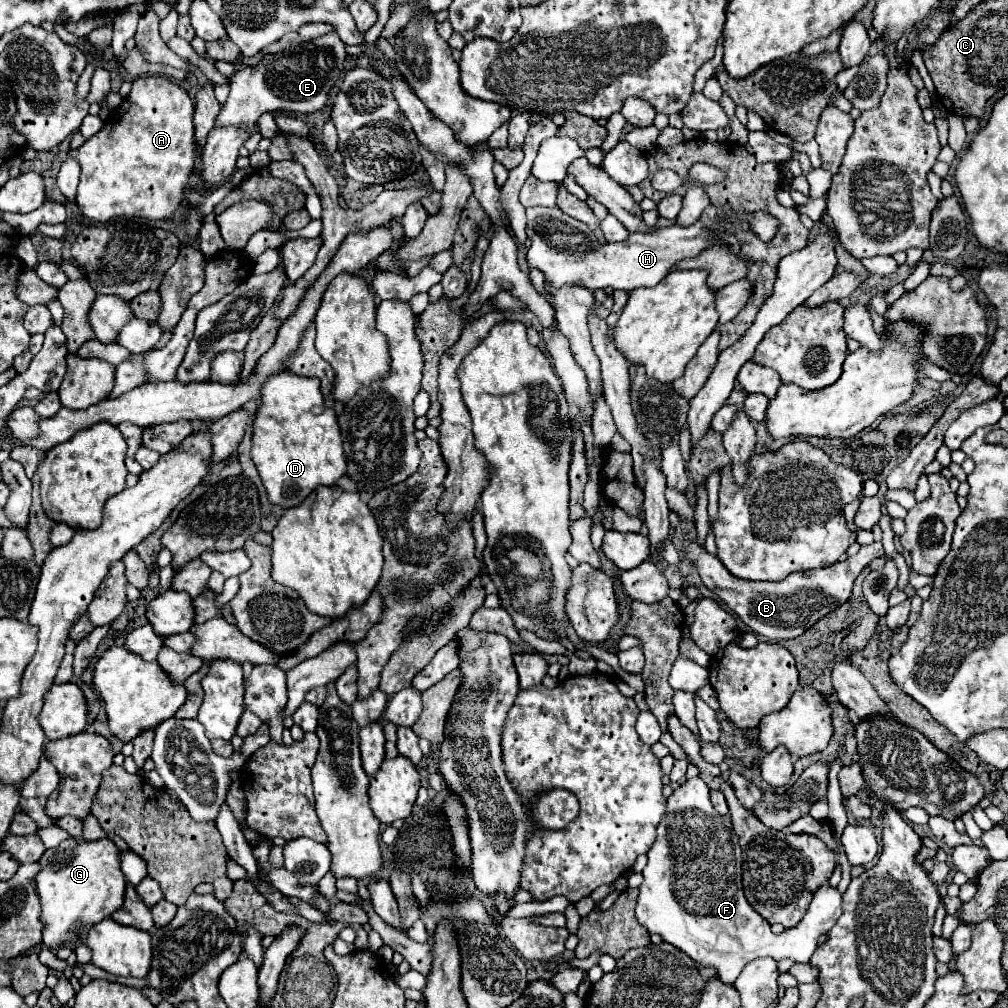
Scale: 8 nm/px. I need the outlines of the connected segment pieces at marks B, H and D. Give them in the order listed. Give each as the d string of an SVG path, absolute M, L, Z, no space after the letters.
M875 541L871 545L863 545L857 555L847 557L845 561L839 561L839 563L833 563L833 565L821 567L821 569L807 569L801 573L791 573L791 577L787 577L783 581L767 583L767 581L743 581L743 579L731 575L717 557L709 555L697 543L685 543L683 549L689 555L689 559L695 563L705 587L709 587L721 601L725 601L751 631L755 631L757 635L763 635L771 641L795 639L805 629L809 629L815 621L819 621L821 617L831 613L831 609L837 609L839 605L843 605L851 595L855 577L875 557L885 557L883 545L879 541Z
M527 207L527 237L531 241L531 247L527 253L527 263L531 269L539 269L553 289L561 289L565 285L577 285L577 287L585 287L589 291L607 289L607 287L623 289L623 291L633 291L637 287L655 287L673 269L673 265L677 261L699 255L703 249L711 247L717 241L717 235L713 235L709 229L713 229L721 217L729 217L729 215L731 215L731 211L707 207L703 211L701 219L691 227L671 225L671 227L657 229L655 233L631 233L631 237L621 243L599 243L595 233L587 225L565 215L561 209L557 209L557 207Z
M287 371L265 381L261 407L253 423L251 459L269 493L269 501L281 509L301 505L317 487L333 487L339 477L347 475L347 457L337 415L325 407L317 379Z

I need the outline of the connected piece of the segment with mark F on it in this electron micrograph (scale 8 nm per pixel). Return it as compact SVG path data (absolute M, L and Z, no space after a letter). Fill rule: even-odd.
M687 779L673 795L667 799L667 809L663 821L657 827L657 841L651 845L647 853L647 865L643 869L643 883L639 887L639 899L635 907L637 921L649 931L663 937L663 941L675 945L683 953L687 953L697 965L715 967L719 971L719 979L725 985L733 985L739 977L741 969L757 959L771 957L775 961L791 959L795 963L809 963L813 951L817 949L817 941L821 935L829 933L841 915L841 893L837 887L829 883L817 887L813 893L813 901L805 913L805 917L797 923L797 927L785 929L781 935L775 935L769 929L769 923L749 905L743 893L741 883L741 845L735 835L733 825L727 825L725 817L719 815L709 797L711 789L701 779Z

